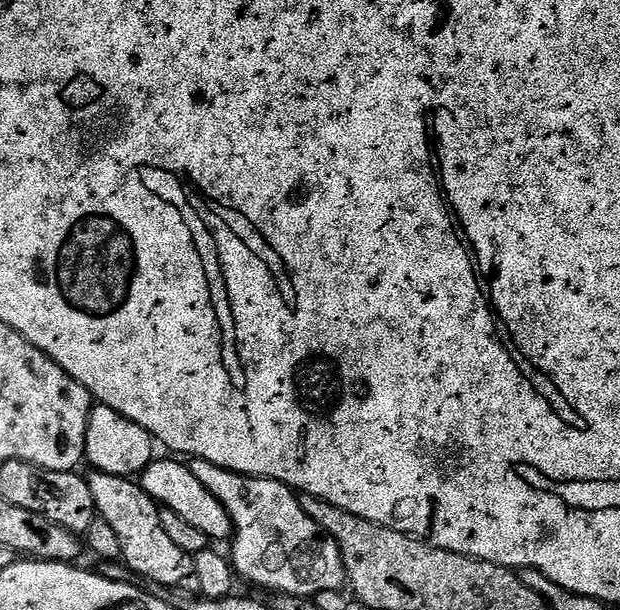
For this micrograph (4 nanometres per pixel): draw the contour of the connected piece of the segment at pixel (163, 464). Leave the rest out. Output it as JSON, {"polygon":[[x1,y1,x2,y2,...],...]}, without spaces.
{"polygon":[[152,460,144,468,143,473,139,474,138,483,155,499,157,505,174,511,174,515,186,519,186,523,190,523,190,527,202,531,202,535,206,535,209,542,231,542,234,530,226,507,222,507,222,503,218,503,218,499,214,495,210,495,210,491,206,491,206,486,198,479,198,475,194,475,192,468,183,460,172,460,176,461]]}

